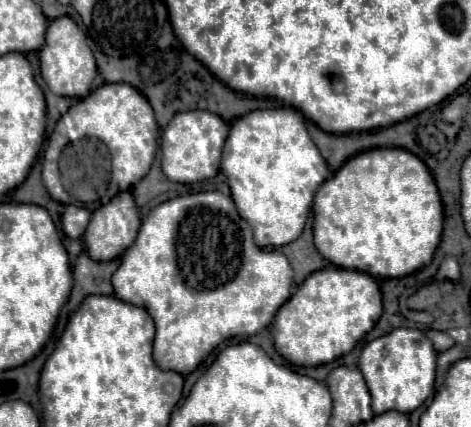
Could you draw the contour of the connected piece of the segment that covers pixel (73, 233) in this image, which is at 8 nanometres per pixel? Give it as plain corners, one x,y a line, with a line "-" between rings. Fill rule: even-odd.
67,205
61,217
61,227
65,235
71,239
79,239
89,223
89,217
91,213
87,209
81,209
79,205

